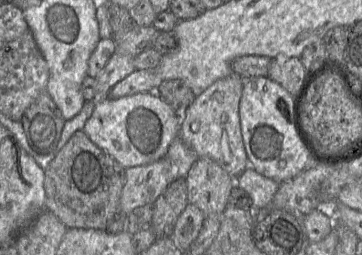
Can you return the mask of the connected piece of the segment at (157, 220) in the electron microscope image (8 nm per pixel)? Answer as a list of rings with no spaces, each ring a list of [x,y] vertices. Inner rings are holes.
[[[184,178],[173,180],[153,205],[151,229],[156,239],[172,238],[177,219],[188,202]]]

